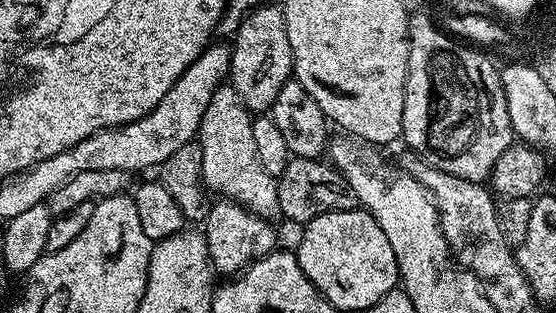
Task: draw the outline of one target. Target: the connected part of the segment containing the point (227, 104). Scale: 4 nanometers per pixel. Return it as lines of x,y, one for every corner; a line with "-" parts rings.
223,85
212,93
212,101
208,109
204,109
204,121
200,121
196,136
200,152
203,153
203,181
211,192
219,191
219,196
274,221
280,215
278,180
264,173
264,165
260,165
260,157
256,157
256,145
252,138
254,120
255,116
243,105
240,93
236,93
234,87

